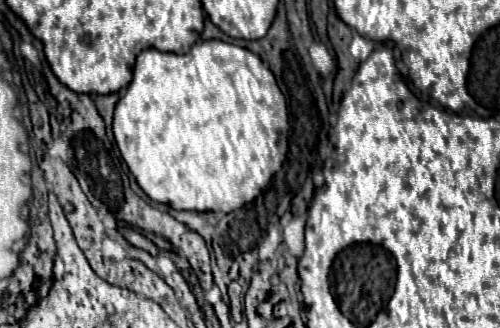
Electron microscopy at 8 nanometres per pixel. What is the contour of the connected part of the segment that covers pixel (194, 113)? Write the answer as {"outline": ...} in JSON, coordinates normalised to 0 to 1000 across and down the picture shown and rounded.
{"outline":[[[400,122],[380,146],[372,165],[348,165],[348,159],[320,159],[320,152],[288,152],[276,165],[272,195],[268,195],[268,238],[256,256],[248,293],[232,317],[228,341],[228,427],[232,445],[256,500],[260,524],[268,530],[276,567],[308,610],[336,622],[348,640],[388,640],[388,646],[448,646],[456,652],[460,640],[472,640],[476,628],[488,628],[492,616],[504,616],[512,598],[528,585],[544,555],[544,537],[560,524],[564,500],[574,485],[578,451],[576,409],[576,329],[548,226],[540,232],[540,213],[524,195],[524,183],[504,165],[492,146],[480,146],[472,134],[456,134],[444,122]]]}

